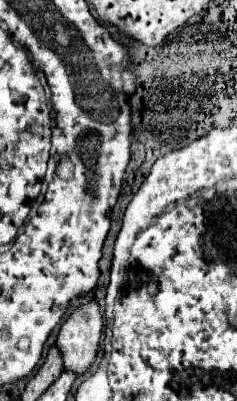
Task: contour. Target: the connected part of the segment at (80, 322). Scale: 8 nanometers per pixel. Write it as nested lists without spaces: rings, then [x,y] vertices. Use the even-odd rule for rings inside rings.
[[[88,303],[76,309],[60,327],[56,347],[64,361],[64,371],[84,375],[100,349],[102,315],[98,303]]]

